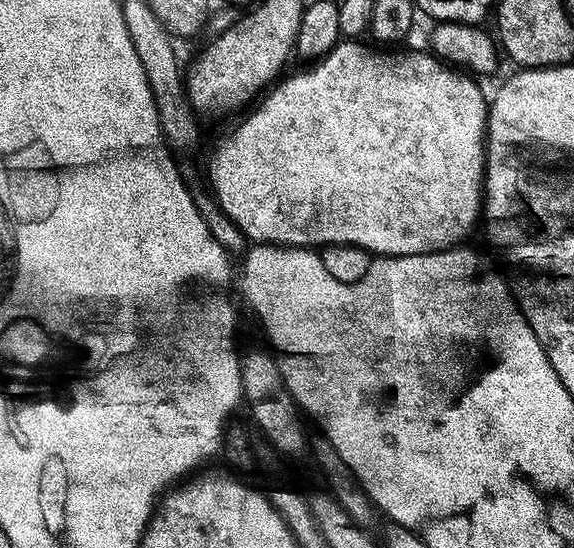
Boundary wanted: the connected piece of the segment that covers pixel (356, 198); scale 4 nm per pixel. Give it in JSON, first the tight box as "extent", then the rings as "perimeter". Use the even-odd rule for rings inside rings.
{"extent":[207,40,488,256],"perimeter":[[[359,40],[340,41],[329,53],[308,65],[311,67],[304,74],[288,73],[282,80],[276,81],[242,115],[244,118],[212,148],[211,159],[207,162],[207,178],[211,181],[210,197],[218,203],[221,212],[240,229],[248,243],[304,248],[360,246],[372,256],[428,256],[427,254],[439,254],[442,250],[453,249],[458,242],[465,241],[474,232],[475,225],[481,222],[481,211],[485,206],[483,171],[487,169],[488,95],[483,95],[483,90],[474,82],[474,77],[452,68],[431,52],[418,54],[411,50],[408,54],[382,54],[379,50],[362,46],[363,44]]]}

